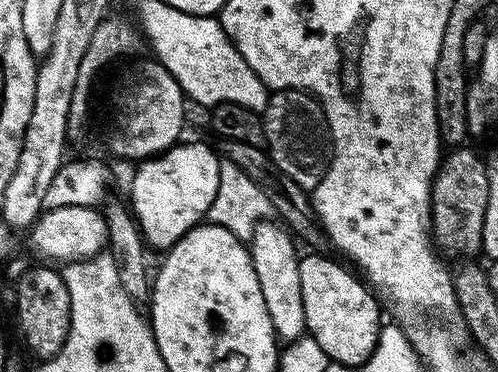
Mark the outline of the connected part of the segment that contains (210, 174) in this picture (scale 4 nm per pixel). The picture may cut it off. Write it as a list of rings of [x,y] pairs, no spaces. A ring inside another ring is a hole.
[[[184,140],[137,165],[140,167],[132,174],[130,210],[145,243],[153,251],[168,251],[186,232],[207,219],[210,204],[214,204],[218,192],[220,161],[206,143]]]

